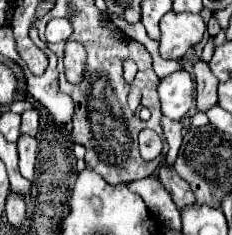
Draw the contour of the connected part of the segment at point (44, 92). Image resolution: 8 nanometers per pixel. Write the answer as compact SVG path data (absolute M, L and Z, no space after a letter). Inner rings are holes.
M41 43L41 49L49 57L49 65L43 75L33 75L29 67L23 67L27 77L27 91L33 95L45 109L55 117L57 123L65 125L71 121L71 115L75 113L75 103L69 95L61 93L57 83L57 57L51 49L47 49L47 43Z

